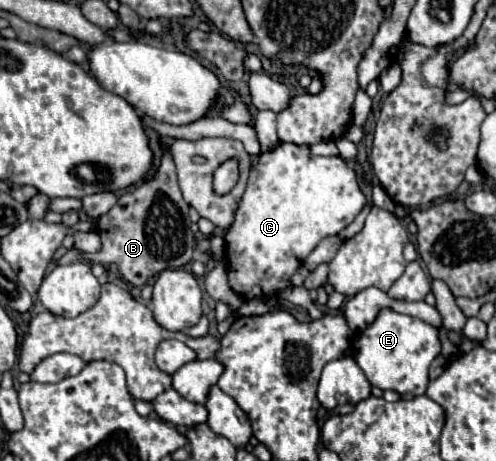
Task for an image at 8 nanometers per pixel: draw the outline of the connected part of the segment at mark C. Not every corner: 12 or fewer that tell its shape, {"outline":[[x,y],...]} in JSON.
{"outline":[[260,154],[224,236],[230,288],[268,302],[364,204],[340,156]]}

